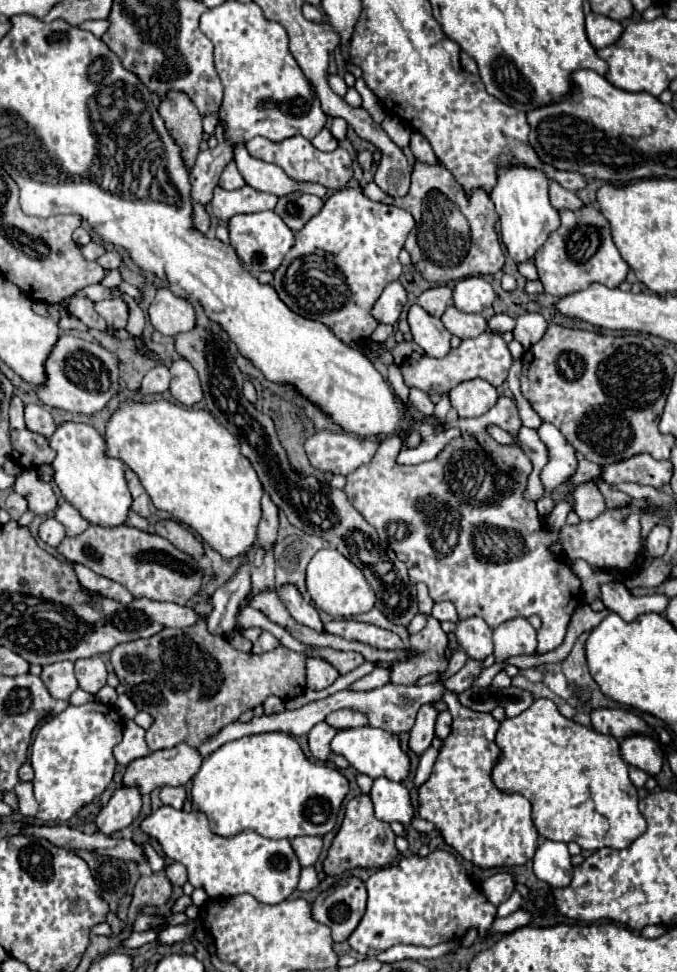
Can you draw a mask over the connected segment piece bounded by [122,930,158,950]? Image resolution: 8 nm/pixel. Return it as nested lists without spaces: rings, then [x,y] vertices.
[[[148,930],[148,932],[132,932],[126,940],[122,940],[122,948],[126,948],[126,950],[130,950],[130,948],[140,948],[140,946],[152,942],[152,940],[156,938],[156,934],[158,934],[158,932],[152,932],[152,930]]]

